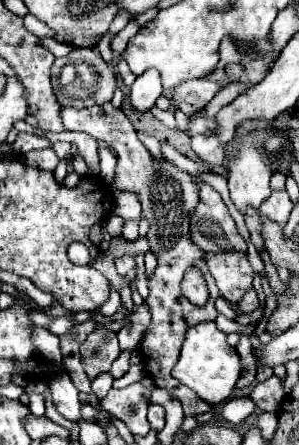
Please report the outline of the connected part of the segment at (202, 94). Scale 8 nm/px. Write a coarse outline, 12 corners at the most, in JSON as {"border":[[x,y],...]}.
{"border":[[210,79],[174,89],[174,105],[186,115],[202,109],[222,87]]}

